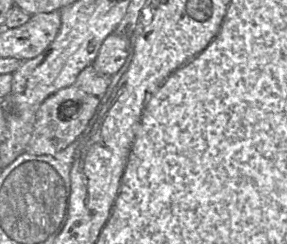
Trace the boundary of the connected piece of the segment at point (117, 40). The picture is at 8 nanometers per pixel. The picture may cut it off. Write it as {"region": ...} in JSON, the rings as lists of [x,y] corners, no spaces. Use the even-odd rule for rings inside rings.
{"region":[[[113,32],[104,39],[93,67],[102,75],[113,76],[124,65],[129,53],[130,39]]]}

